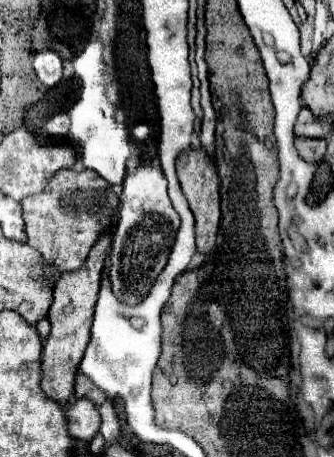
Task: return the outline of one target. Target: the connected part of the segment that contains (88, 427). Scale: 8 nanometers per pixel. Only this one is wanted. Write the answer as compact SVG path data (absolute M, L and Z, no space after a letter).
M76 398L64 408L68 432L72 438L92 440L100 428L100 414L88 398Z

